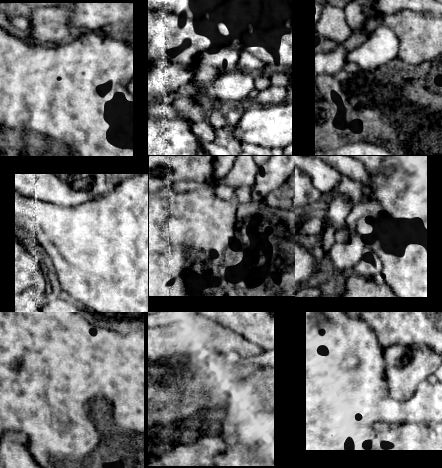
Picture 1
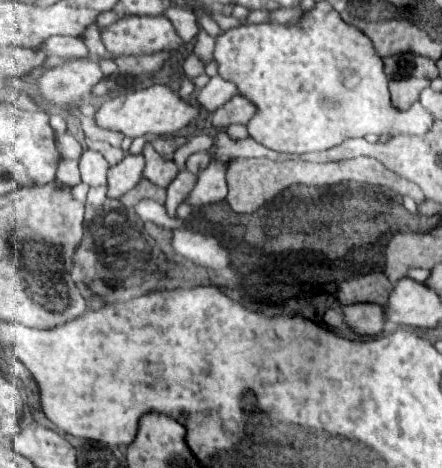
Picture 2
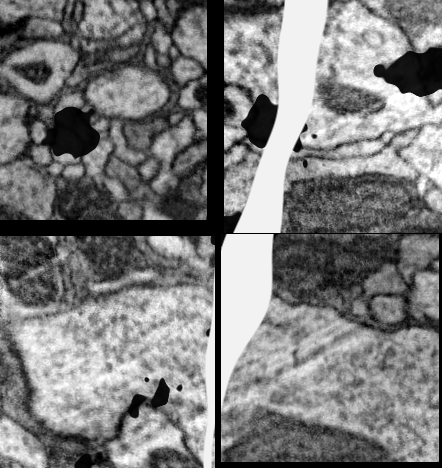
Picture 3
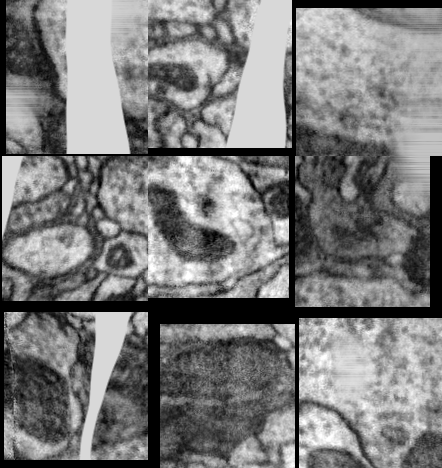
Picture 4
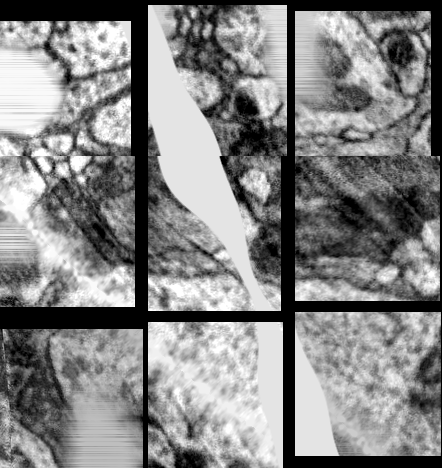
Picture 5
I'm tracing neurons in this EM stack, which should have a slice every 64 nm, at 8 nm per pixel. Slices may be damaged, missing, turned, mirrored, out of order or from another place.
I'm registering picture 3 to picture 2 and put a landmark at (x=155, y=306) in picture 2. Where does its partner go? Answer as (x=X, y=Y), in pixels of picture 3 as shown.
(x=136, y=307)

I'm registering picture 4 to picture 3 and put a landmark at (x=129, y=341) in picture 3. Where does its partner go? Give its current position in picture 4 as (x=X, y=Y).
(x=309, y=347)

